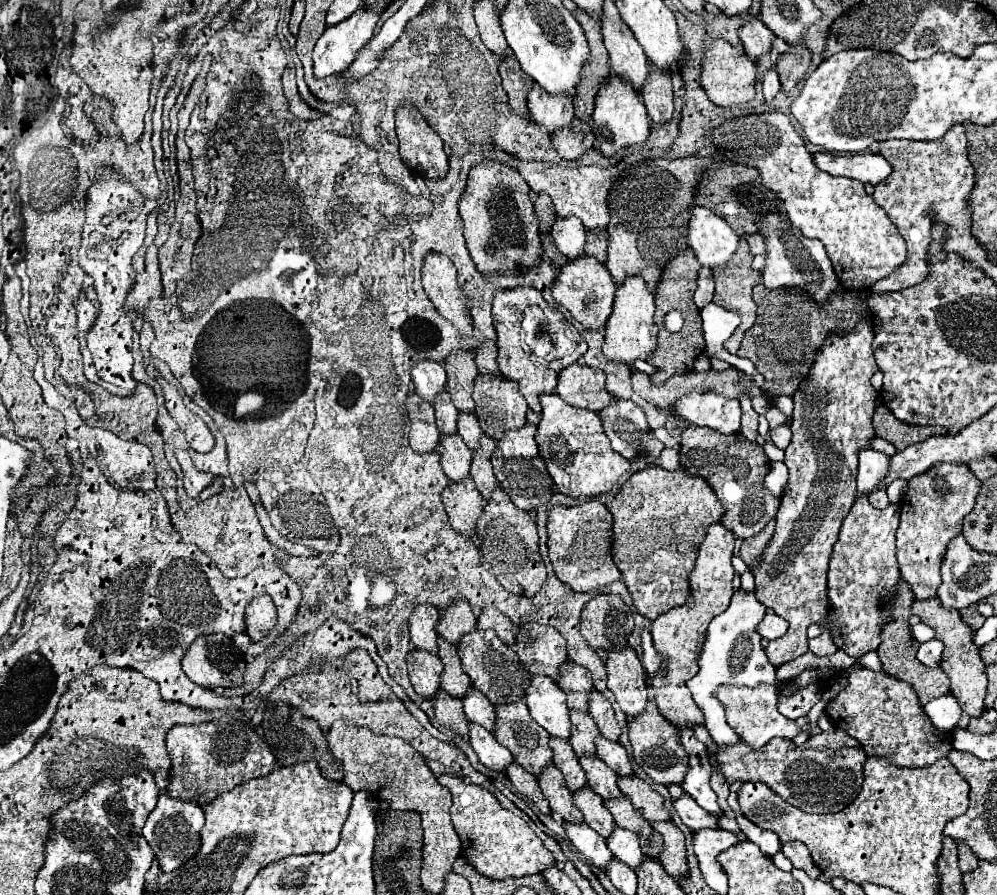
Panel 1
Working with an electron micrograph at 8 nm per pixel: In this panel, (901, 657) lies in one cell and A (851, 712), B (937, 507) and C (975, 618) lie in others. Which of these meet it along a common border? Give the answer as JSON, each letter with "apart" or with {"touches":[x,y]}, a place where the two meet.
{"A":{"touches":[906,682]},"B":{"touches":[908,584]},"C":"apart"}

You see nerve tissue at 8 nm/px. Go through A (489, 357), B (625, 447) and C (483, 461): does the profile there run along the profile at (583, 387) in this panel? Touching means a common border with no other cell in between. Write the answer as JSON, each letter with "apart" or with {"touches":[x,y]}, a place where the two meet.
{"A":"apart","B":{"touches":[607,404]},"C":"apart"}

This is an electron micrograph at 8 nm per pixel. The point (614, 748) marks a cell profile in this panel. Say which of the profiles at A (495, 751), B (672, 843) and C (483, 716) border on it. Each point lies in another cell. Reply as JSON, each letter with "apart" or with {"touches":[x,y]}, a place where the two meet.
{"A":"apart","B":"apart","C":"apart"}

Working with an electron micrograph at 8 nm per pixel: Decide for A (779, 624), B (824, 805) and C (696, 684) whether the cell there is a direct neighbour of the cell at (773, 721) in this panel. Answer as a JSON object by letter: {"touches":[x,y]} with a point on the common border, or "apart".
{"A":"apart","B":{"touches":[765,744]},"C":{"touches":[724,705]}}

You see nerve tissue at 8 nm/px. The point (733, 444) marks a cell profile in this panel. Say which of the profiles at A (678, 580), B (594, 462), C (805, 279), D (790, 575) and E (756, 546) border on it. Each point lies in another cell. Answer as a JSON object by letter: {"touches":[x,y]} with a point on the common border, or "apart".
{"A":{"touches":[710,486]},"B":"apart","C":"apart","D":{"touches":[778,507]},"E":{"touches":[759,530]}}

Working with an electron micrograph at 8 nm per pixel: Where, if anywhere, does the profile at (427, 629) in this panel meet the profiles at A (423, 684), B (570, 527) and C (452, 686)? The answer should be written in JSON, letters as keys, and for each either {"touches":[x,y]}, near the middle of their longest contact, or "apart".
{"A":{"touches":[424,650]},"B":"apart","C":{"touches":[437,644]}}

